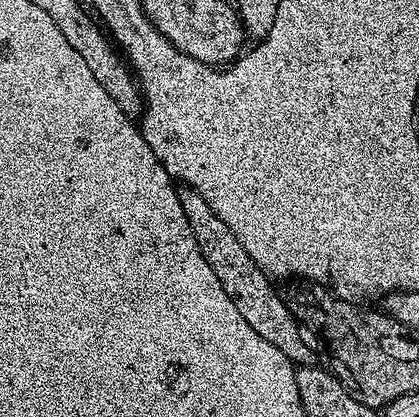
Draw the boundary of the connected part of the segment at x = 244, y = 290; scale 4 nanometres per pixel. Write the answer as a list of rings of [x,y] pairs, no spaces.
[[[188,187],[178,188],[177,195],[183,205],[183,215],[187,215],[187,223],[191,223],[191,231],[195,235],[195,243],[199,243],[203,259],[207,259],[219,283],[223,283],[223,291],[227,291],[235,307],[239,307],[239,315],[243,315],[243,319],[247,319],[252,329],[259,331],[259,335],[263,335],[263,339],[267,339],[271,347],[279,347],[279,351],[283,351],[289,361],[308,362],[305,360],[311,353],[310,346],[301,340],[301,327],[297,324],[297,318],[286,298],[277,294],[277,289],[273,286],[276,284],[255,263],[255,259],[251,259],[251,255],[243,251],[235,235],[231,235],[231,227],[227,227],[227,223],[223,223],[223,219],[219,219],[219,215],[215,215],[211,207],[207,207],[203,195]]]

